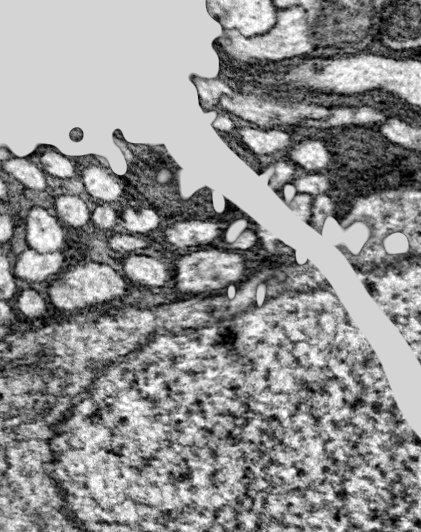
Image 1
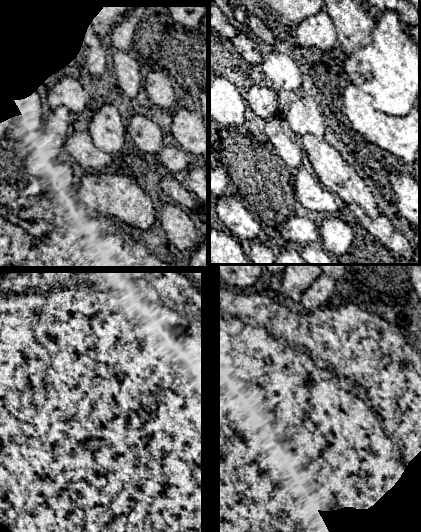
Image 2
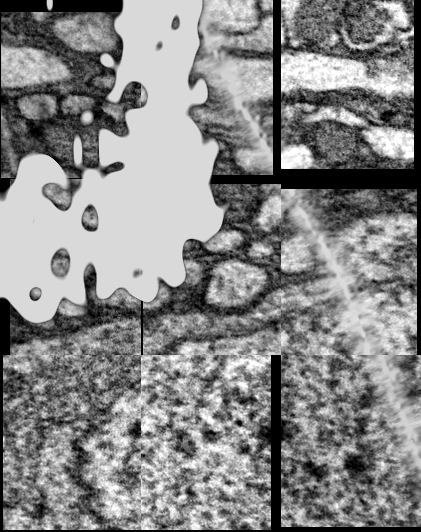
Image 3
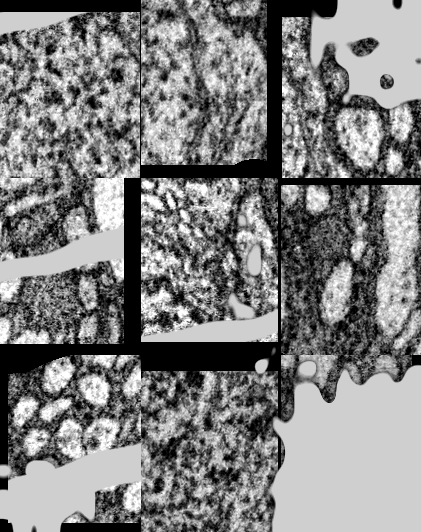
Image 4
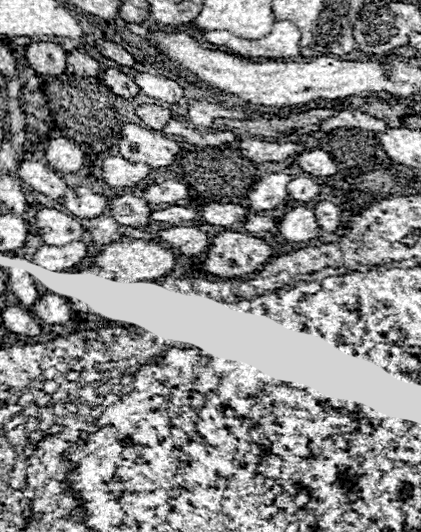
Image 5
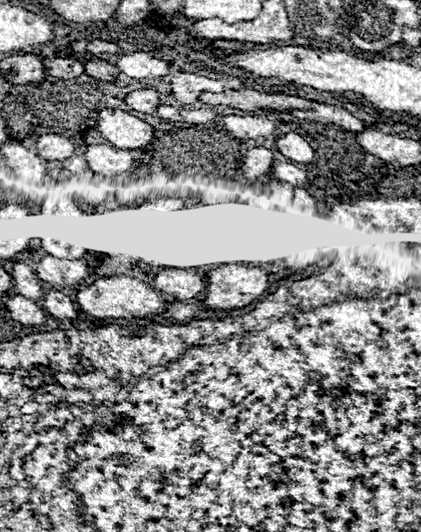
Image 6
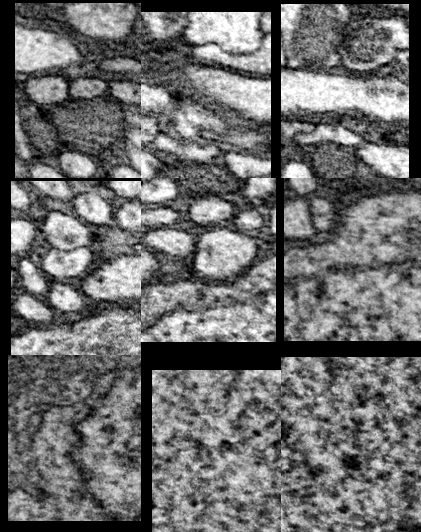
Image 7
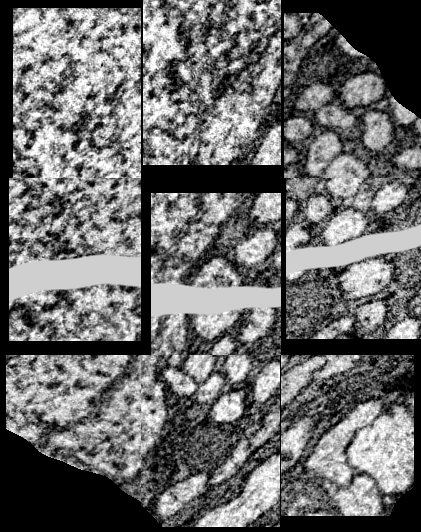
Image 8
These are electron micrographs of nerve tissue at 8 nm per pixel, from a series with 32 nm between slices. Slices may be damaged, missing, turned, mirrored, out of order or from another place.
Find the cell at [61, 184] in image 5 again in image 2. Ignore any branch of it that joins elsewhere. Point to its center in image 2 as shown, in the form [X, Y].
[128, 74]

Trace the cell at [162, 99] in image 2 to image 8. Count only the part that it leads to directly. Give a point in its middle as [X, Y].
[390, 195]

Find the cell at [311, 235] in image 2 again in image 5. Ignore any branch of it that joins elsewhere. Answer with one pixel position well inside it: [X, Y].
[271, 192]

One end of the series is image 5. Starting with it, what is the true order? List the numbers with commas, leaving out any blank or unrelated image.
5, 3, 7, 4, 6, 8, 1, 2

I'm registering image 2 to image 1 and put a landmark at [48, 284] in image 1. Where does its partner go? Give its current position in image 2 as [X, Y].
[86, 174]

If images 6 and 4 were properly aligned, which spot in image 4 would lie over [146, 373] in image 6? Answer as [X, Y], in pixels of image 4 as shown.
[129, 39]

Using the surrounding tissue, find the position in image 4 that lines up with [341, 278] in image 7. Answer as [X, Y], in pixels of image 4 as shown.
[181, 34]

